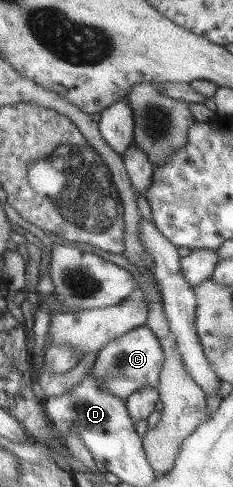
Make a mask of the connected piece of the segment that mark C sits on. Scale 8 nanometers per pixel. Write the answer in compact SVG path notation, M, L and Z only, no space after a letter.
M144 325L107 342L107 345L99 350L89 371L93 373L97 383L101 383L103 391L127 399L137 389L157 388L159 369L161 369L163 360L164 355L157 338Z

